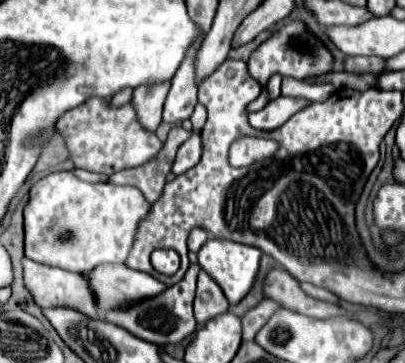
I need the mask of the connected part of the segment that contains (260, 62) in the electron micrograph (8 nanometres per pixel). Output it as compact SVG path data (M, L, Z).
M293 20L285 26L281 26L277 32L271 34L271 38L267 38L249 58L247 62L249 74L251 78L255 78L261 86L267 84L267 80L273 74L281 74L281 76L289 76L295 80L307 80L307 78L317 78L323 76L327 72L331 72L333 68L333 54L329 52L329 48L307 28L305 22L301 20Z

